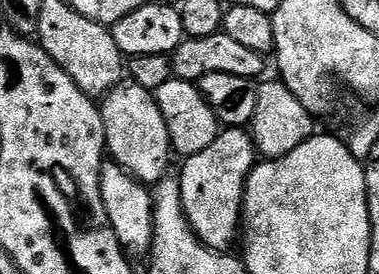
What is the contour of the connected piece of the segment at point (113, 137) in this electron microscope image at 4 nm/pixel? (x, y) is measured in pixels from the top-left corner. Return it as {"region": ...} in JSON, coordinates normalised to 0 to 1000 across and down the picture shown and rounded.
{"region":[[[322,299],[274,350],[261,391],[277,478],[277,536],[293,580],[385,679],[409,679],[438,653],[451,544],[441,445],[430,445],[430,416],[420,416],[412,347],[377,328],[377,314],[364,307]]]}

